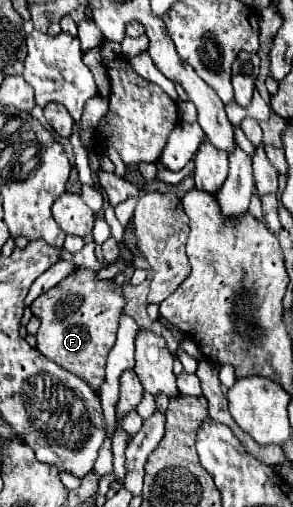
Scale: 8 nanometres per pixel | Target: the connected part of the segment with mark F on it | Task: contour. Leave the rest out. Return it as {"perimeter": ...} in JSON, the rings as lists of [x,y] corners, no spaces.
{"perimeter":[[[76,268],[58,286],[32,302],[32,314],[40,318],[38,350],[64,370],[84,380],[96,394],[104,384],[106,356],[116,340],[118,320],[124,310],[122,288],[114,280],[96,280],[88,268]]]}

